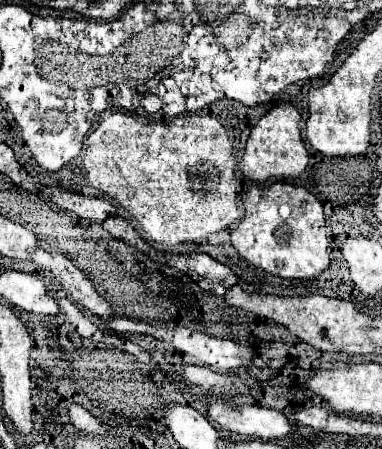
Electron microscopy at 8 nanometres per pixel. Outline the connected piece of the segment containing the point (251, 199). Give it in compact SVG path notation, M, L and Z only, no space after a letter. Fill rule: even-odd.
M289 183L251 185L243 195L245 215L231 241L241 259L251 265L285 277L285 279L311 279L329 267L329 235L325 227L323 205L305 187Z

